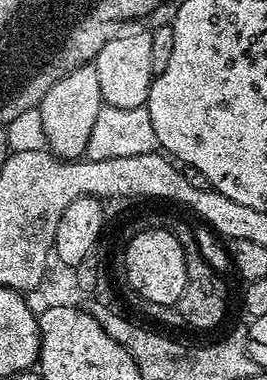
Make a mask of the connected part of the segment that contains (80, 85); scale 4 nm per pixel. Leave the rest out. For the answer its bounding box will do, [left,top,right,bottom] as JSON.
[38,65,101,159]

